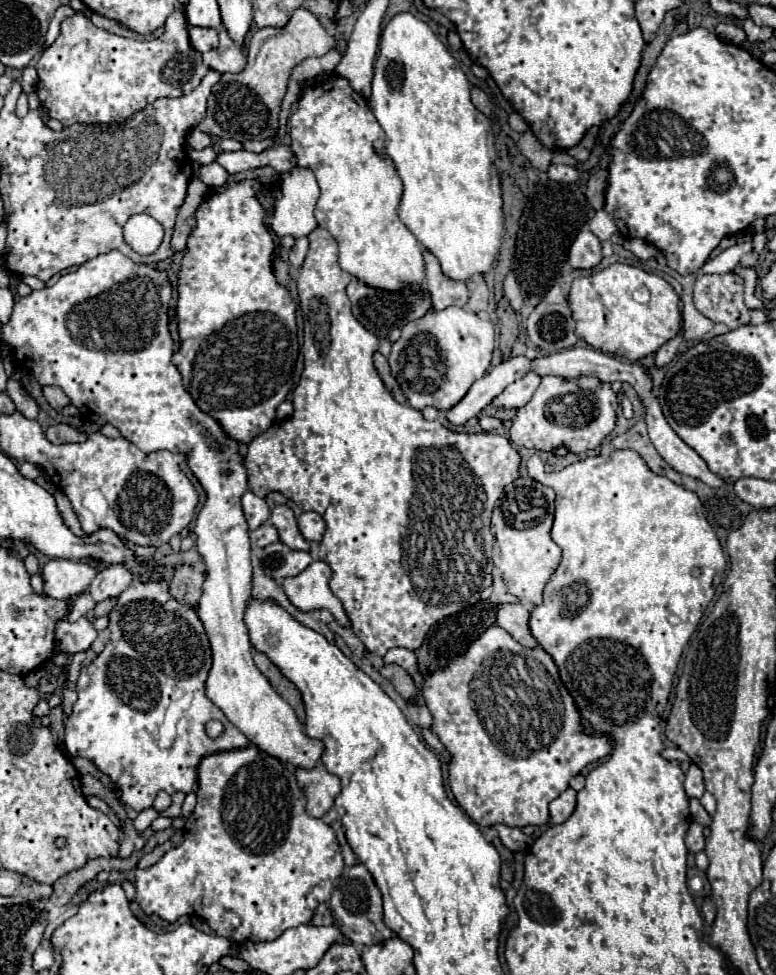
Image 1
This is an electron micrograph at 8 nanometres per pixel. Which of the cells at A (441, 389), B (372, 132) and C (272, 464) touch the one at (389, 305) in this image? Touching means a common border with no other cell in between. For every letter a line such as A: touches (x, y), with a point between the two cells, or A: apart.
A: touches (415, 319)
B: touches (383, 289)
C: touches (353, 313)

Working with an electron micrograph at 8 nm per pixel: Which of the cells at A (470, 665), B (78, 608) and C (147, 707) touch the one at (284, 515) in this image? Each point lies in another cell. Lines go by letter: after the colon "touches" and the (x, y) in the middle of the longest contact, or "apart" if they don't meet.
A: apart
B: apart
C: apart

